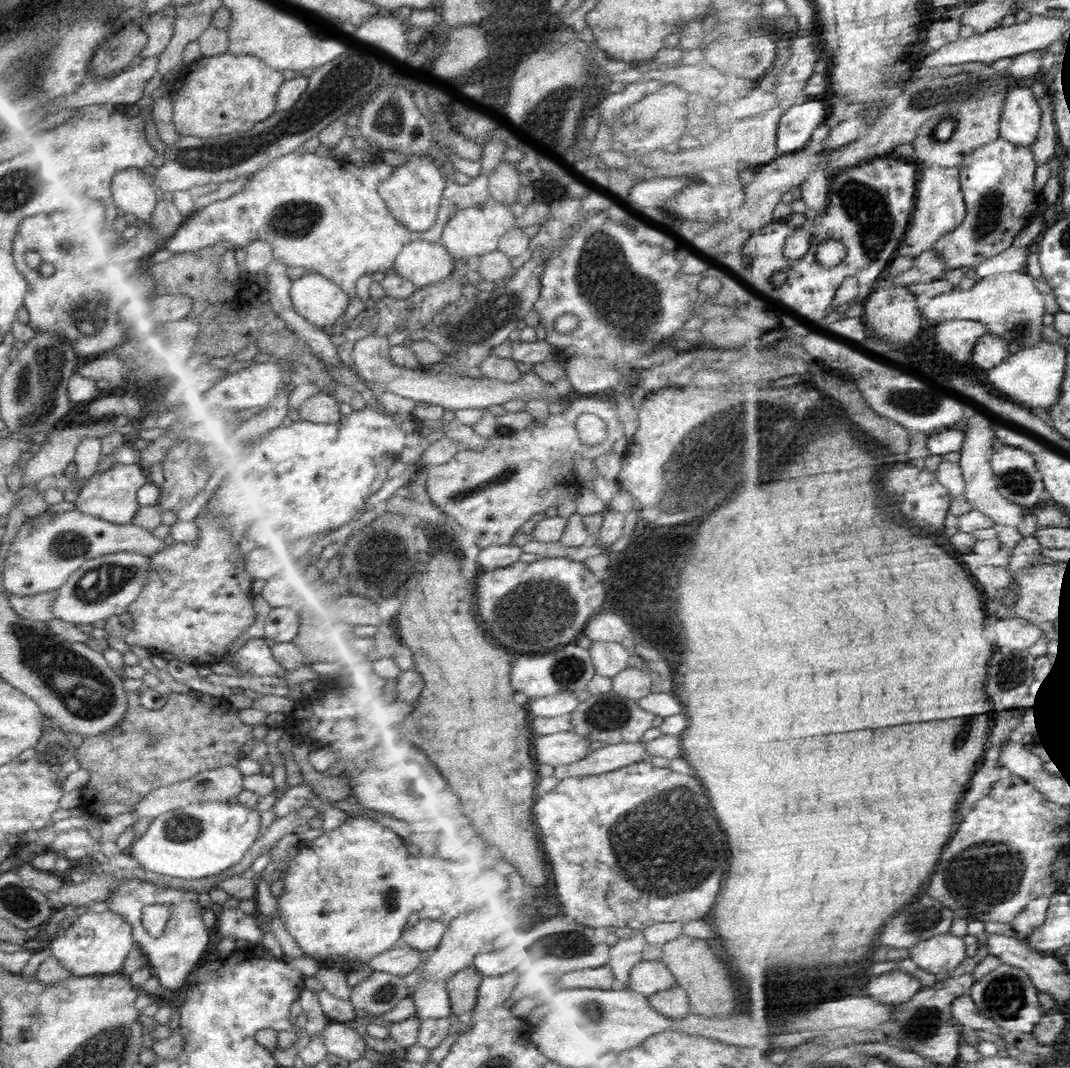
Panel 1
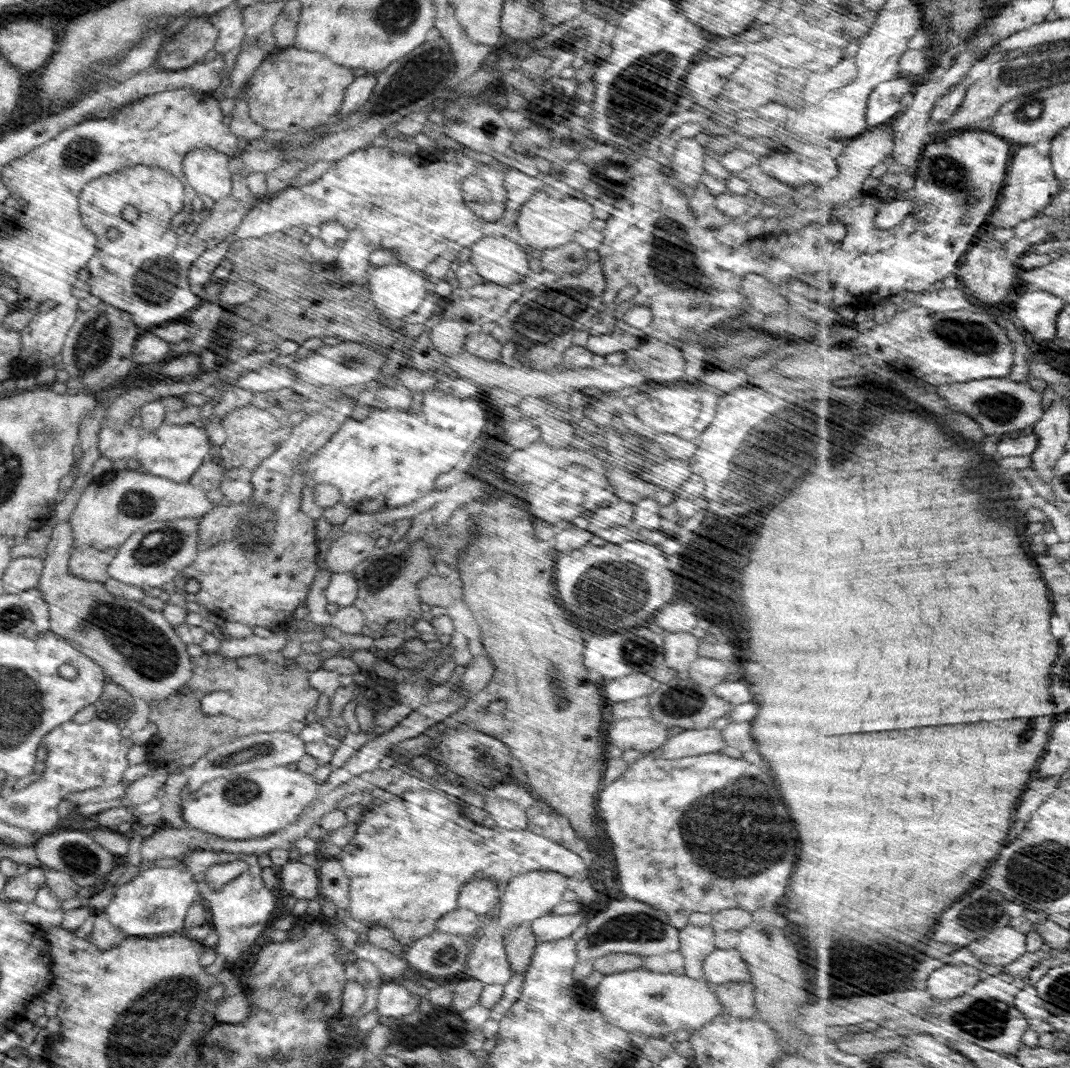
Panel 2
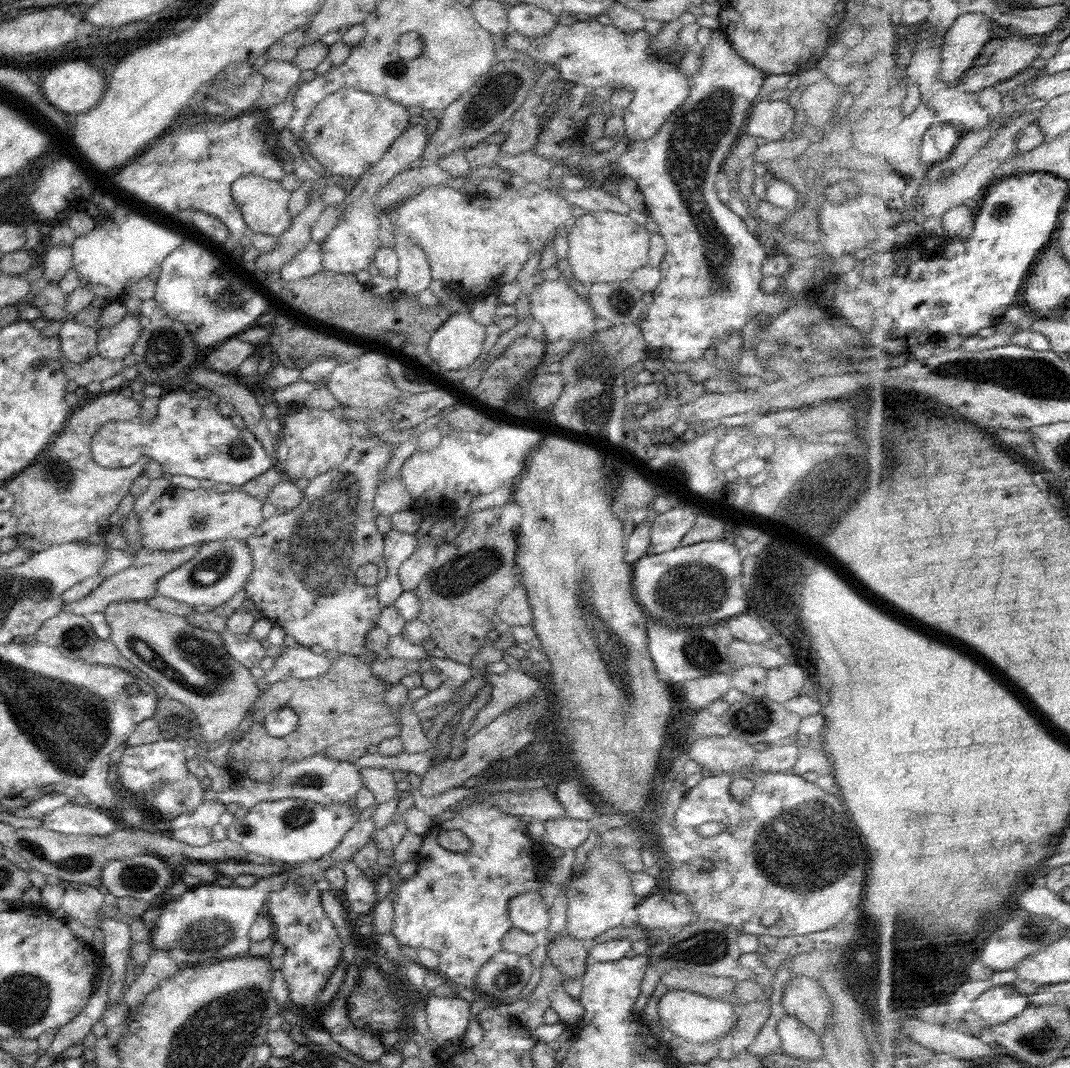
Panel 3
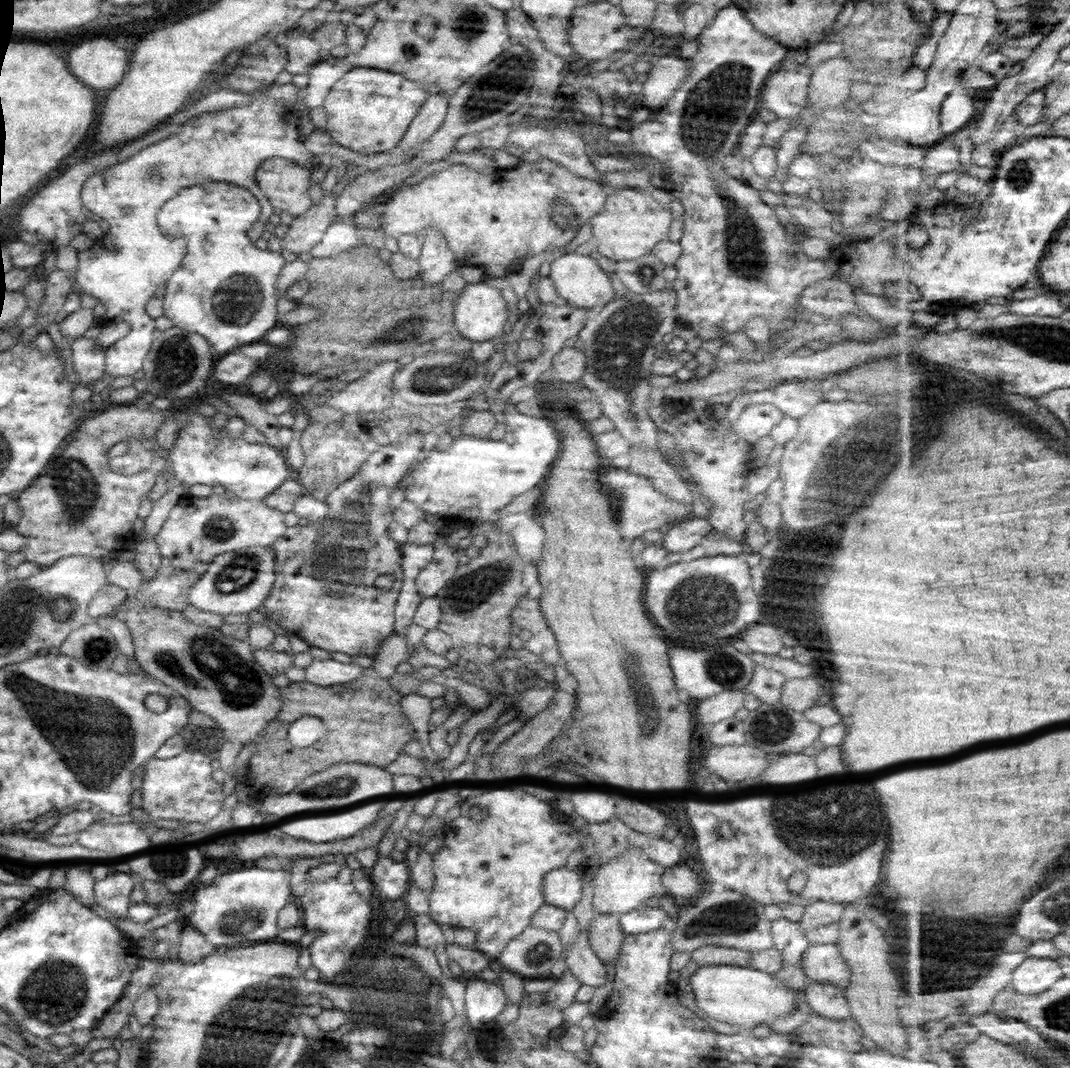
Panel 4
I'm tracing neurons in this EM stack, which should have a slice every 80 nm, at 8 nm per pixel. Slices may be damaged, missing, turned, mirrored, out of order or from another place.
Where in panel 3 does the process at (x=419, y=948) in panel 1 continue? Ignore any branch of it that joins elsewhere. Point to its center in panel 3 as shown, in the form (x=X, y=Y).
(x=527, y=914)

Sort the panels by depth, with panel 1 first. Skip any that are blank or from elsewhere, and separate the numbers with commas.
1, 2, 4, 3

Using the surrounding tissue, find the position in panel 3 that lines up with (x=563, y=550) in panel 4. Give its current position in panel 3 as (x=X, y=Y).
(x=548, y=540)

